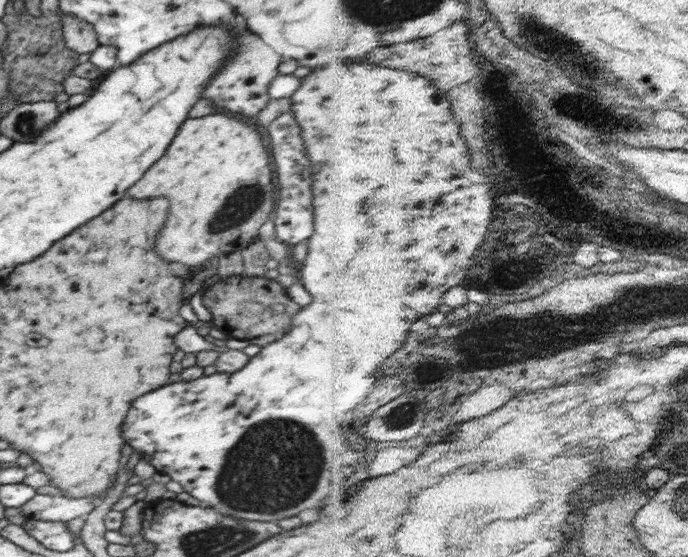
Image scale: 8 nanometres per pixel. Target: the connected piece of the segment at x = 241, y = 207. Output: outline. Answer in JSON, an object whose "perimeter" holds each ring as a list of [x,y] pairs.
{"perimeter":[[[210,114],[210,116],[202,116],[202,118],[188,118],[182,128],[178,130],[176,138],[172,140],[172,144],[168,146],[166,154],[128,190],[128,196],[132,198],[158,198],[158,196],[166,196],[170,200],[170,212],[168,212],[168,220],[162,228],[162,234],[158,236],[156,240],[156,248],[158,248],[158,254],[164,258],[164,260],[170,260],[170,262],[182,262],[186,264],[188,268],[191,266],[200,266],[204,264],[206,260],[220,255],[232,253],[235,250],[247,248],[252,242],[259,238],[259,227],[263,222],[272,215],[274,210],[274,188],[272,188],[272,170],[270,170],[270,152],[266,150],[266,144],[260,136],[260,132],[256,128],[252,128],[248,122],[244,120],[238,120],[234,116],[228,116],[228,114]]]}

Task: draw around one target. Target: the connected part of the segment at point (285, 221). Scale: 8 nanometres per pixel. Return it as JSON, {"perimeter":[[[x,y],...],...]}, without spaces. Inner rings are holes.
{"perimeter":[[[292,111],[274,119],[268,124],[268,138],[272,146],[272,156],[276,163],[279,179],[280,194],[274,224],[276,239],[286,244],[302,248],[306,241],[314,234],[314,212],[312,212],[312,167],[306,156],[306,147],[301,135],[301,128]]]}

